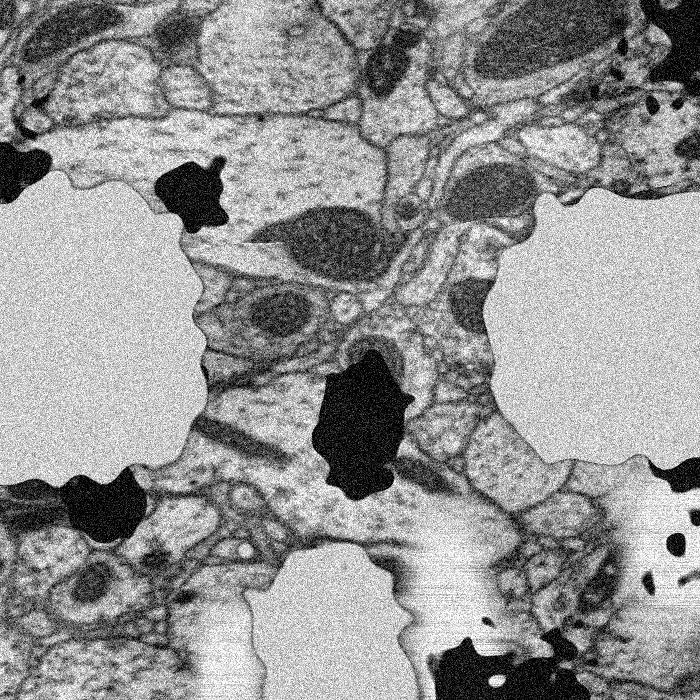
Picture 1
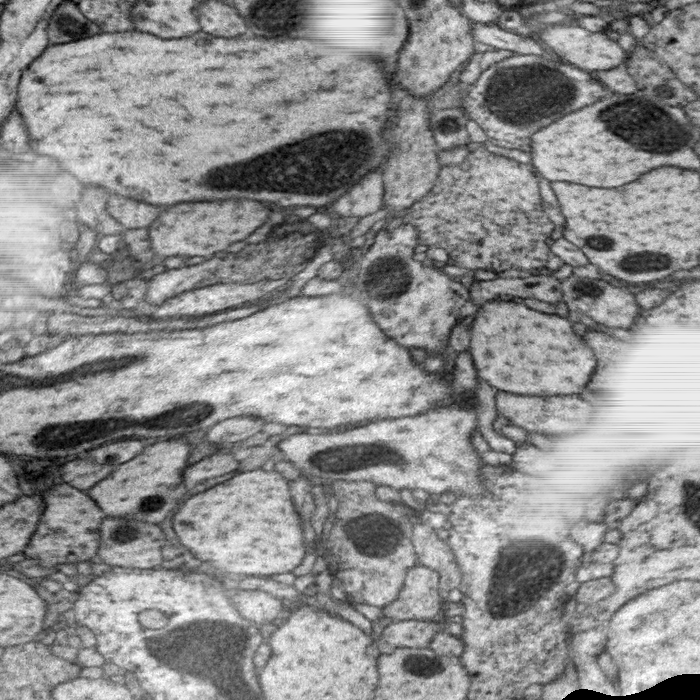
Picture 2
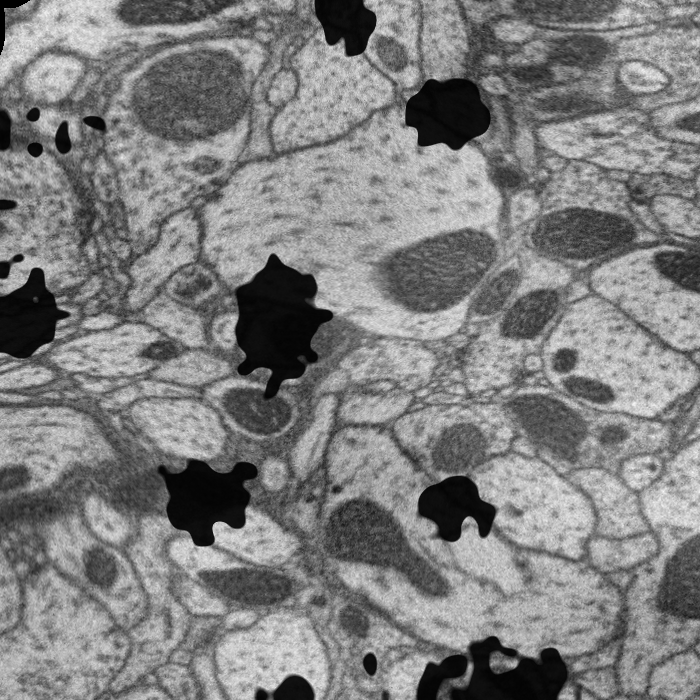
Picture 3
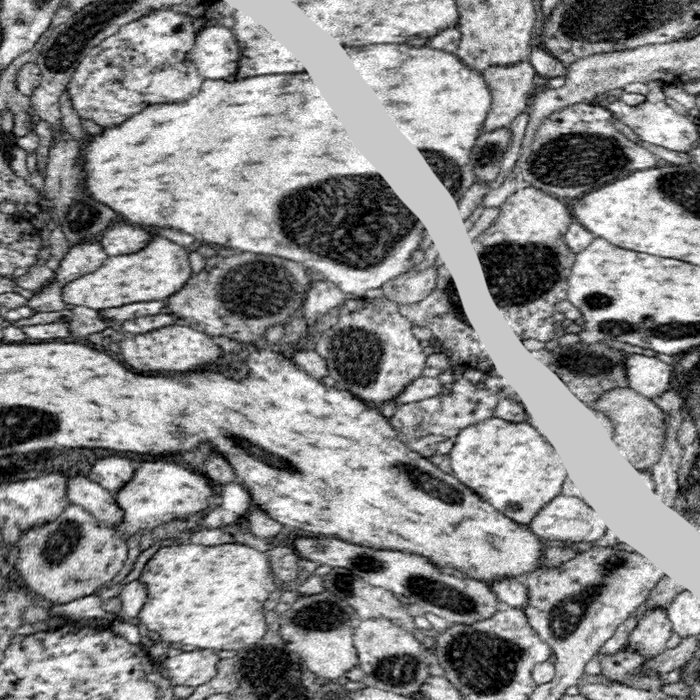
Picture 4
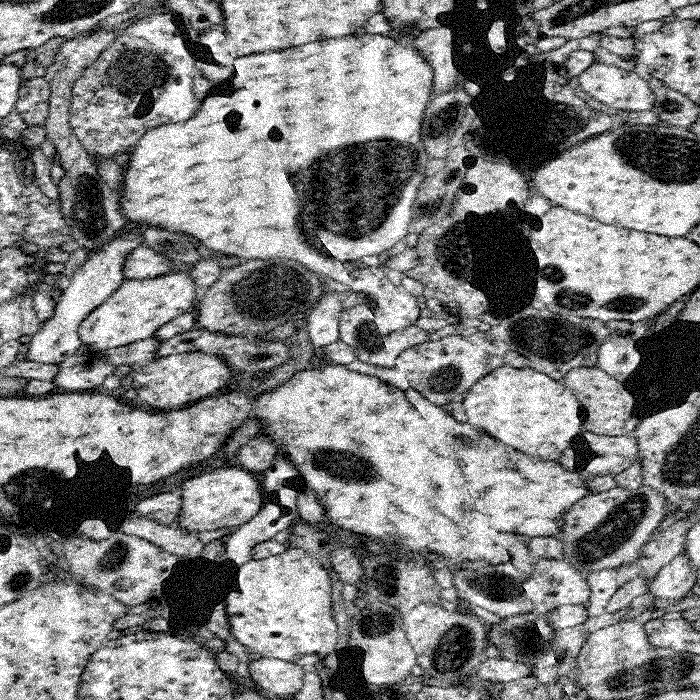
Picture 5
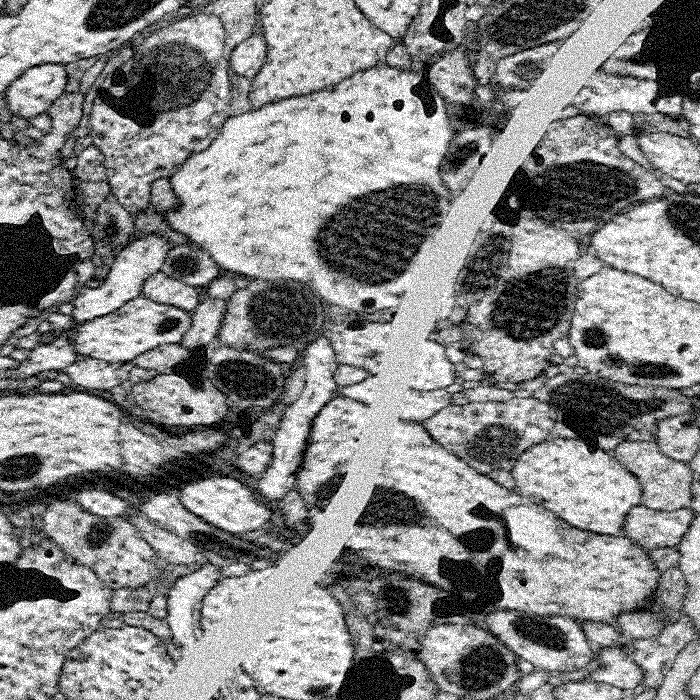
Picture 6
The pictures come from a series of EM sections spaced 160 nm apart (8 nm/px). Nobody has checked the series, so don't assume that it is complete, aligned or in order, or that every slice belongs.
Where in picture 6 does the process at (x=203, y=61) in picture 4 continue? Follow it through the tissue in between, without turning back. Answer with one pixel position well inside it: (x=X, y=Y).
(x=248, y=58)

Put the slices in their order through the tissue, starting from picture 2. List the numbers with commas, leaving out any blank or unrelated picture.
2, 1, 4, 5, 6, 3

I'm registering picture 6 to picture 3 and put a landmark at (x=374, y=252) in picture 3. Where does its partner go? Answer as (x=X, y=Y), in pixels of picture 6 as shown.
(x=333, y=212)

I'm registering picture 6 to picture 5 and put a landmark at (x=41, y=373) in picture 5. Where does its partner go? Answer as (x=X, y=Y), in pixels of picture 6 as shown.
(x=50, y=367)

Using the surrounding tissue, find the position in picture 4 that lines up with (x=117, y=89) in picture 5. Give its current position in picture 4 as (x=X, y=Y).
(x=109, y=82)

